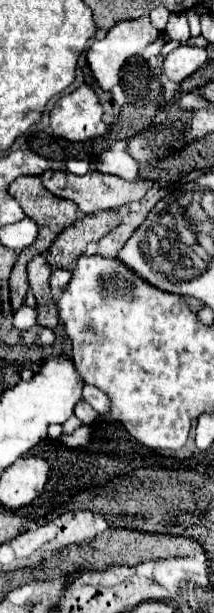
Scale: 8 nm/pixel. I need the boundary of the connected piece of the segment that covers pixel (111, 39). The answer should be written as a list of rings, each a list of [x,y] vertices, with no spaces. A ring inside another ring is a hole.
[[[142,16],[138,20],[126,20],[126,22],[118,22],[116,26],[112,26],[108,30],[108,34],[100,40],[94,40],[94,44],[90,46],[86,58],[88,58],[88,66],[98,82],[98,86],[102,90],[112,90],[118,82],[120,82],[120,68],[124,66],[126,60],[130,60],[132,56],[138,56],[148,44],[152,44],[154,40],[160,38],[160,30],[156,30],[152,24],[150,24],[150,18],[148,16]]]

